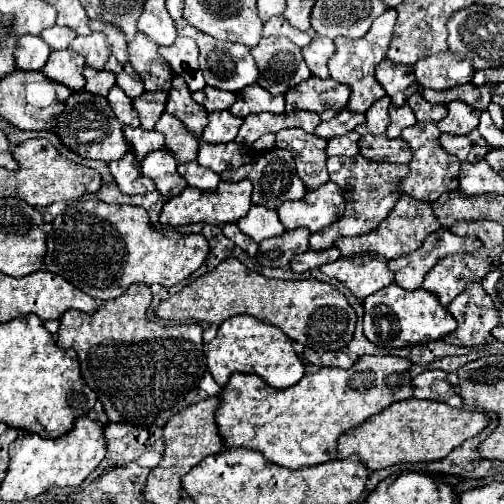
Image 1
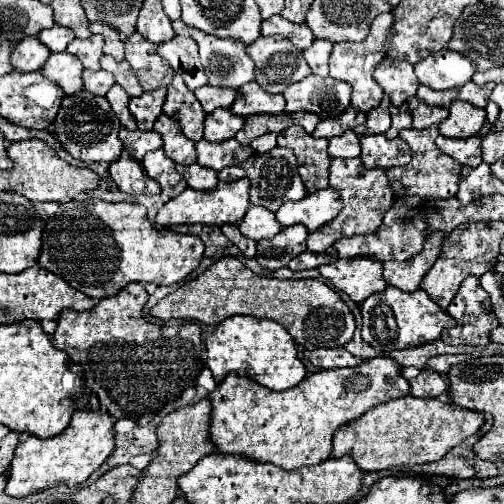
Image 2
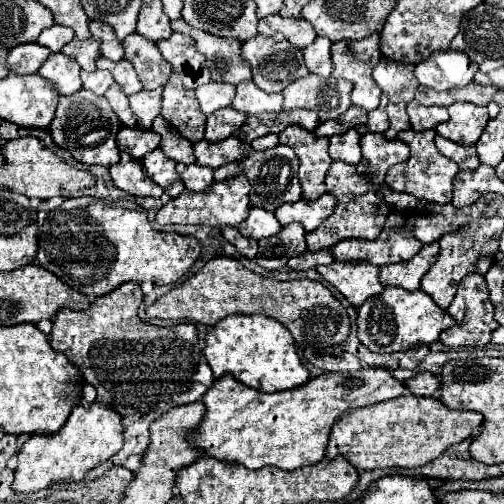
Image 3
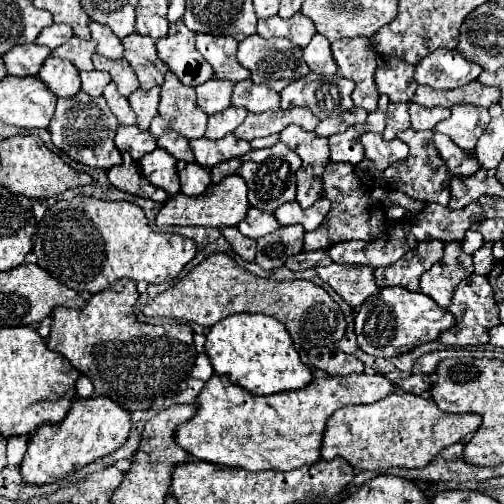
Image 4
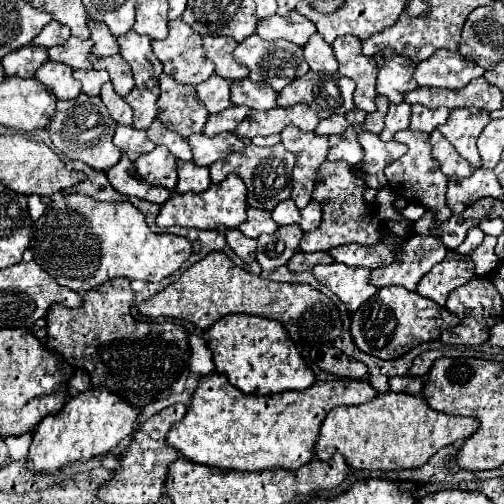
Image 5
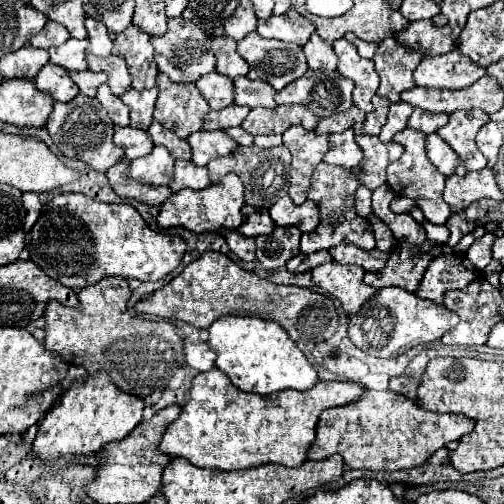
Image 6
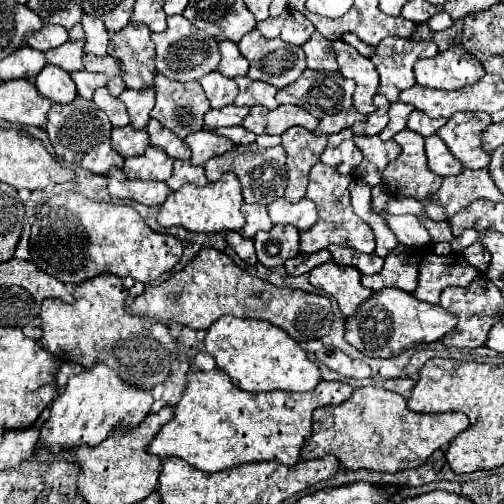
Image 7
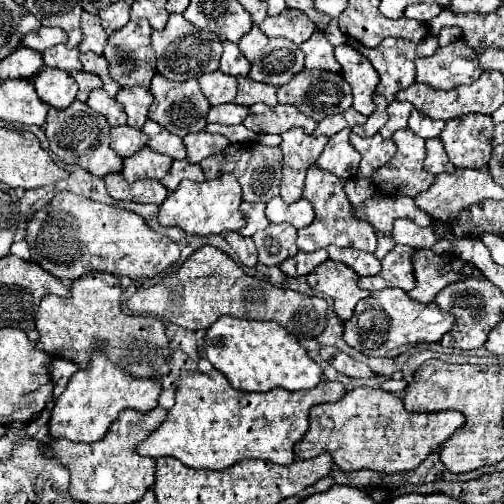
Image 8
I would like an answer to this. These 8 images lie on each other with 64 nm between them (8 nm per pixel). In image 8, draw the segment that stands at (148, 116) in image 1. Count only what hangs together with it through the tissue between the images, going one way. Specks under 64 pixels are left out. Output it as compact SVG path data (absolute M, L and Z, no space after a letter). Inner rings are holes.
M120 88L116 94L116 102L120 102L128 114L128 124L132 128L142 128L148 118L148 108L152 104L152 94L146 88Z

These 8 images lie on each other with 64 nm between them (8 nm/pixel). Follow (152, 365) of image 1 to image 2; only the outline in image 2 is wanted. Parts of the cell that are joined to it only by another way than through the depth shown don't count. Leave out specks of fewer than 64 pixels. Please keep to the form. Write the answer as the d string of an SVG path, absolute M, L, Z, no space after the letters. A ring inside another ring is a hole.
M128 284L116 296L100 300L92 310L76 312L62 310L58 316L58 326L52 336L52 344L58 350L64 350L72 362L78 362L84 368L84 380L90 390L98 394L100 404L114 418L132 418L140 420L150 412L160 412L168 402L180 398L180 394L196 386L196 378L204 368L200 326L182 324L176 328L164 328L150 324L142 318L142 308L148 302L148 292L142 284Z

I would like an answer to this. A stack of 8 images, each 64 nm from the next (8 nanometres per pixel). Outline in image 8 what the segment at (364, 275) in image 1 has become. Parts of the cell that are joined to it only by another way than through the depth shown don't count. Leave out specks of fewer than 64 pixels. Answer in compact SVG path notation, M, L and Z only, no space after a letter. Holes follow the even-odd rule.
M326 260L308 274L308 284L312 290L330 296L334 300L336 316L346 322L352 316L354 306L362 298L370 296L370 292L358 288L358 278L360 276L356 276L356 272L352 272L344 264Z

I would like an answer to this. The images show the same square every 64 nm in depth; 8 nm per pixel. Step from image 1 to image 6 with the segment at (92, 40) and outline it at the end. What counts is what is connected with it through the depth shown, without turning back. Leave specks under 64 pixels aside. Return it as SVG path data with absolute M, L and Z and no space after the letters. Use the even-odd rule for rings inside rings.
M70 38L62 46L56 46L56 48L48 50L50 62L58 64L66 70L86 70L86 60L84 60L86 48L88 48L88 40Z

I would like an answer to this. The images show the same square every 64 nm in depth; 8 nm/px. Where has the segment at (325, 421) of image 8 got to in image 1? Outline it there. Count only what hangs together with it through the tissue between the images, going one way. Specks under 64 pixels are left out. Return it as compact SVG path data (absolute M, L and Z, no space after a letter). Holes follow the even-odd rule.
M402 400L386 406L382 412L370 416L360 426L350 428L338 438L338 458L356 454L358 460L368 470L382 470L402 462L434 462L452 448L458 448L464 440L480 434L488 426L488 416L484 412L452 408L446 402L436 400Z

